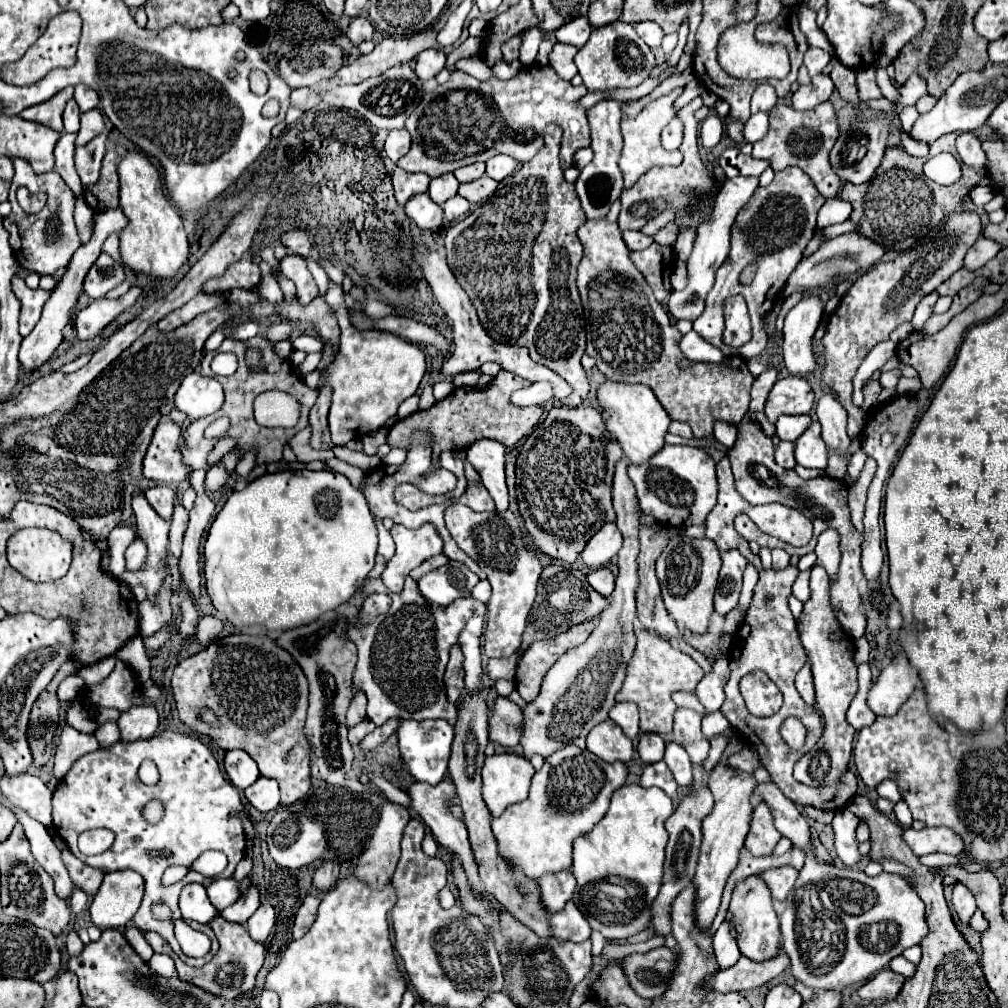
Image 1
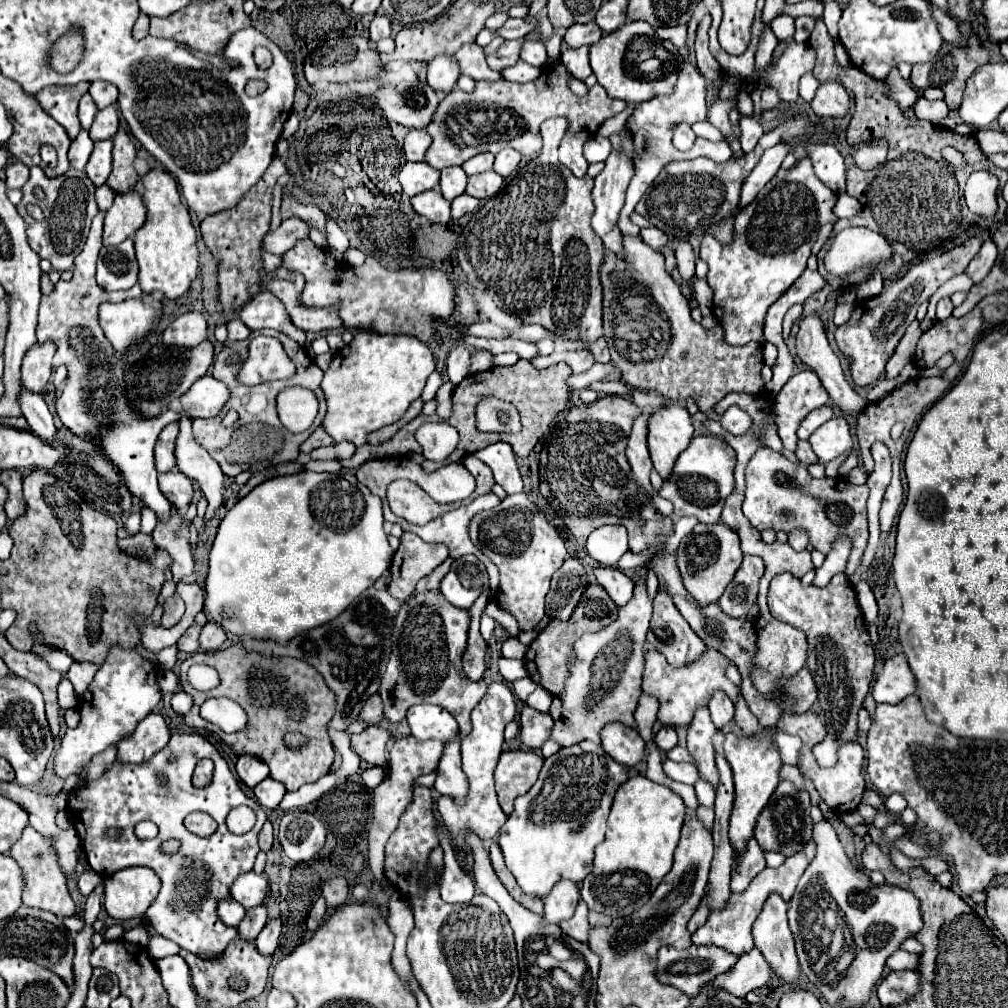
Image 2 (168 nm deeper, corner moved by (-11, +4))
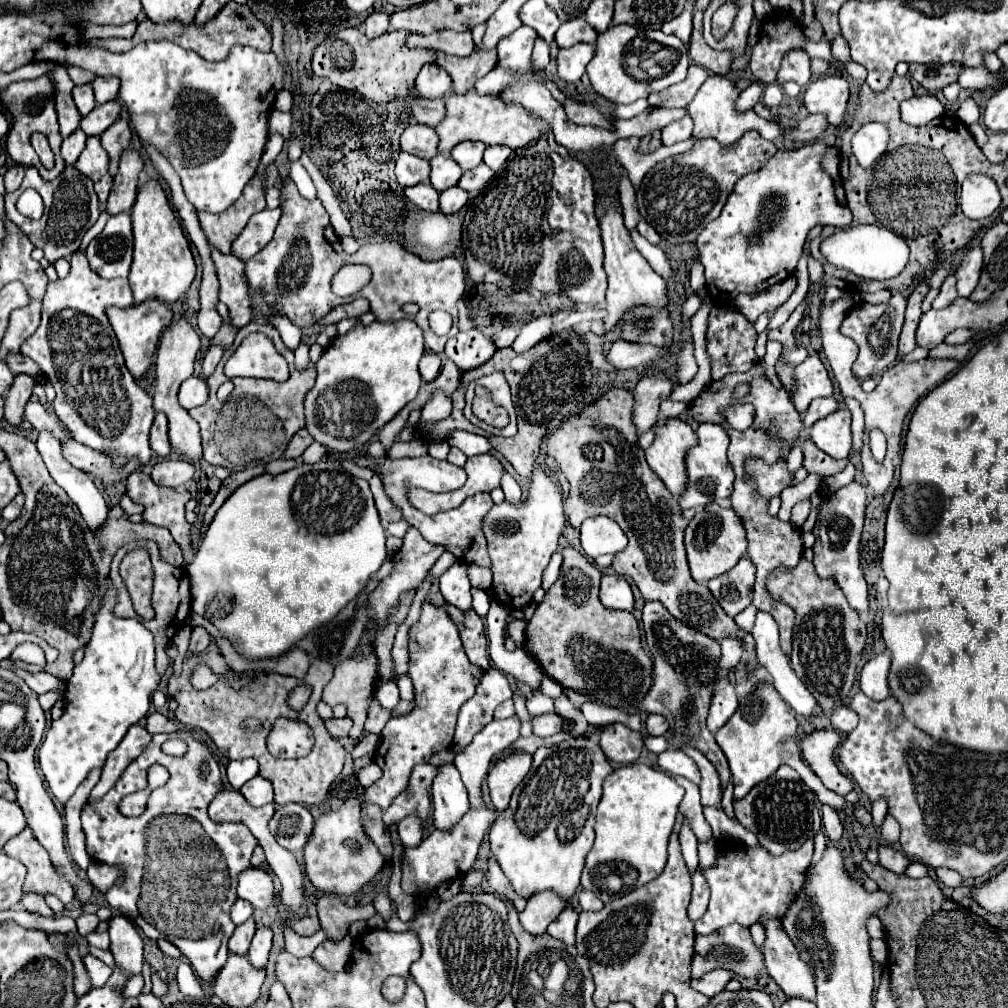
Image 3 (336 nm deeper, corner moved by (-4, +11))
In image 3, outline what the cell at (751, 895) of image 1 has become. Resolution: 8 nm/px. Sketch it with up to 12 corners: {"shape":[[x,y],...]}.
{"shape":[[780,920],[766,926],[764,962],[788,998],[816,998],[810,964]]}

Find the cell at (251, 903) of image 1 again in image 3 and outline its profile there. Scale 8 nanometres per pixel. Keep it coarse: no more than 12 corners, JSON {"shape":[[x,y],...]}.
{"shape":[[254,918],[236,926],[228,950],[246,956],[256,932]]}

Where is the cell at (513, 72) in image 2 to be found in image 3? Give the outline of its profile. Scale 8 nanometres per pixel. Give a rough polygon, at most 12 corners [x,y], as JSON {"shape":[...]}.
{"shape":[[542,38],[534,46],[534,66],[546,68],[550,46]]}

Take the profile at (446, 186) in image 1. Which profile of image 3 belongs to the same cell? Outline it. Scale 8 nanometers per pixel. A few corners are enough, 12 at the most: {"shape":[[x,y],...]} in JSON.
{"shape":[[446,156],[430,160],[430,182],[442,192],[458,184],[462,170]]}

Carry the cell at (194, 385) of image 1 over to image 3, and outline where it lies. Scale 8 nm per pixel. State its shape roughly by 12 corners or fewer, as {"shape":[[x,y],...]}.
{"shape":[[190,376],[182,382],[178,402],[186,410],[208,398],[206,380]]}

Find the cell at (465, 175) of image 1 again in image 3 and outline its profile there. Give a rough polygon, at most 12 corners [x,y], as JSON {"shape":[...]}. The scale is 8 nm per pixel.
{"shape":[[466,140],[452,148],[462,170],[482,164],[482,142]]}

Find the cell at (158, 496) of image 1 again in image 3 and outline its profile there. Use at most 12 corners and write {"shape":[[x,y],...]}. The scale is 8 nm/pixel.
{"shape":[[160,458],[152,480],[160,486],[182,488],[194,476],[188,460]]}

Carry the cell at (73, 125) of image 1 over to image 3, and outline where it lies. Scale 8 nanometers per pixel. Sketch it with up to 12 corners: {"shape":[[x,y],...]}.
{"shape":[[90,84],[74,86],[72,96],[82,116],[94,110]]}

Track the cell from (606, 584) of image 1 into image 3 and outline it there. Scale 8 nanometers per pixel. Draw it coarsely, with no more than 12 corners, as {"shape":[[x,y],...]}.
{"shape":[[602,576],[600,602],[612,610],[634,608],[628,582]]}

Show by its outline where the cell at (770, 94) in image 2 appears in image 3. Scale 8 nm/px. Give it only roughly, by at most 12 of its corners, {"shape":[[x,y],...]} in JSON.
{"shape":[[752,82],[736,100],[736,112],[748,112],[762,98],[762,84]]}

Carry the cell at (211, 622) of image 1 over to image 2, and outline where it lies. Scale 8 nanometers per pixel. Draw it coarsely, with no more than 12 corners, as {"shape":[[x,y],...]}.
{"shape":[[209,621],[199,637],[203,651],[215,651],[227,641],[219,623]]}

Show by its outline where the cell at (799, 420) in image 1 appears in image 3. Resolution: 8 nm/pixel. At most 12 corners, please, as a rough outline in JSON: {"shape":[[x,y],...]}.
{"shape":[[834,396],[814,400],[804,416],[810,428],[816,420],[838,410]]}

